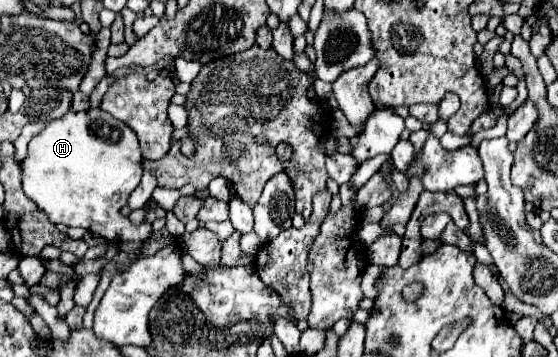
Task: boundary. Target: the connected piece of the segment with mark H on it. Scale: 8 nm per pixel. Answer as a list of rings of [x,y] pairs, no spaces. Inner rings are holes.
[[[89,108],[83,112],[67,112],[65,116],[51,120],[43,132],[39,132],[29,142],[29,156],[23,160],[23,190],[25,194],[49,216],[53,224],[81,226],[91,230],[97,236],[103,236],[111,242],[147,242],[151,236],[151,224],[143,222],[140,225],[131,224],[127,216],[121,216],[121,208],[127,204],[129,194],[141,182],[141,148],[137,134],[111,118],[101,108]],[[119,130],[119,138],[111,140],[111,132]]]

